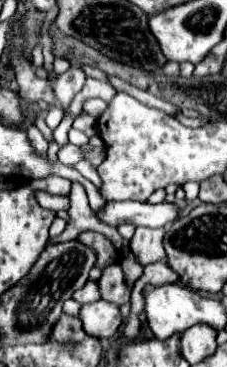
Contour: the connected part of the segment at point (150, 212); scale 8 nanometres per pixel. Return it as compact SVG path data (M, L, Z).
M108 201L100 211L96 211L96 217L112 227L122 223L134 223L136 227L164 227L178 217L178 207L170 203L152 205L138 201Z

